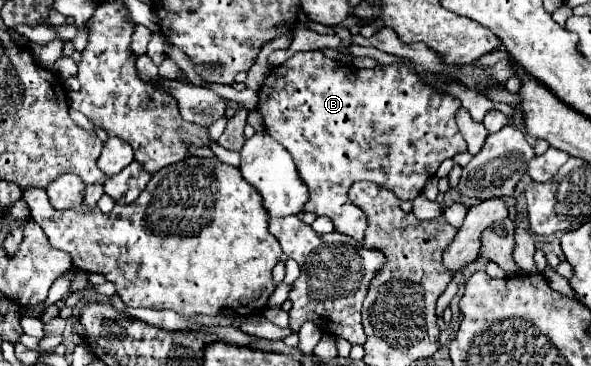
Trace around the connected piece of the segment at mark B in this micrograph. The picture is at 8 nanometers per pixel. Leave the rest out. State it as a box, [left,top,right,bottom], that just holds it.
[256,50,466,241]

